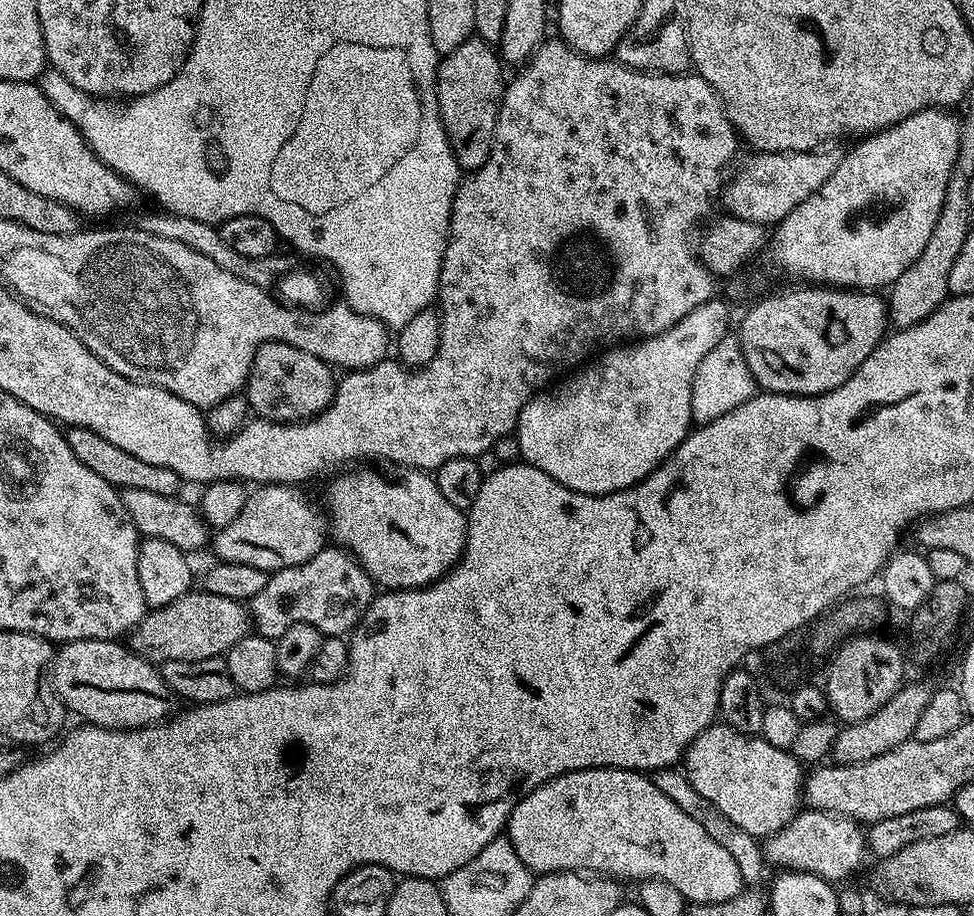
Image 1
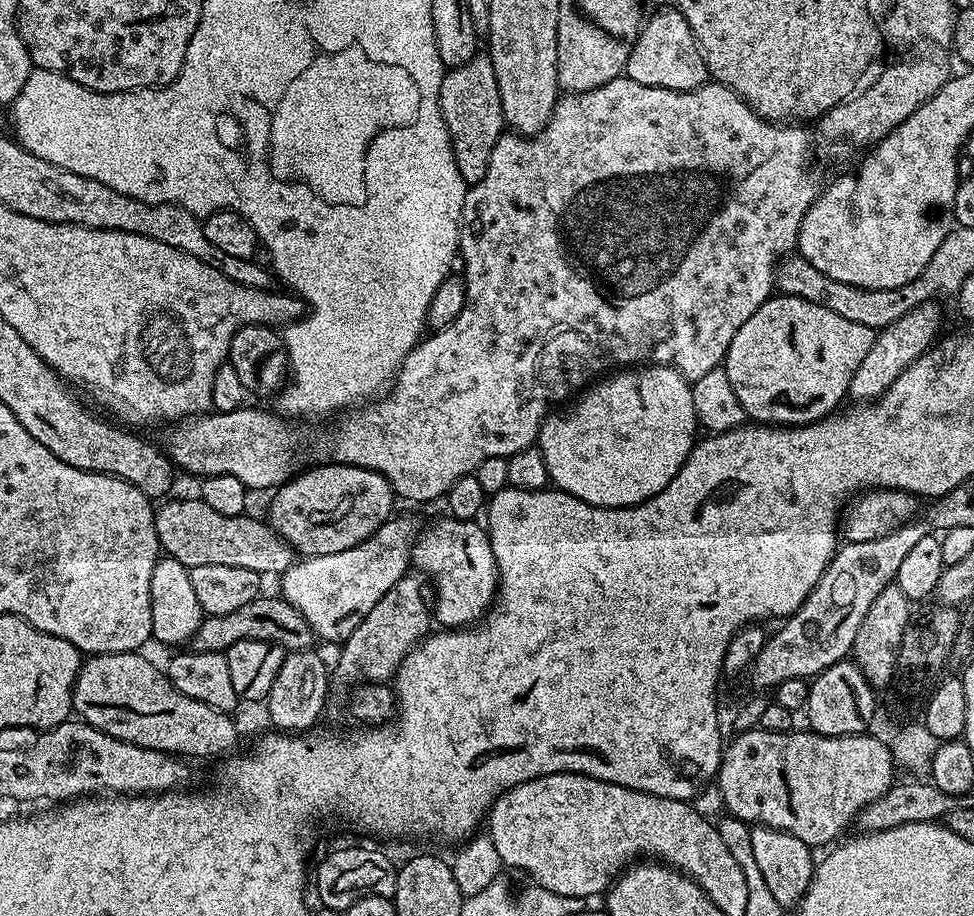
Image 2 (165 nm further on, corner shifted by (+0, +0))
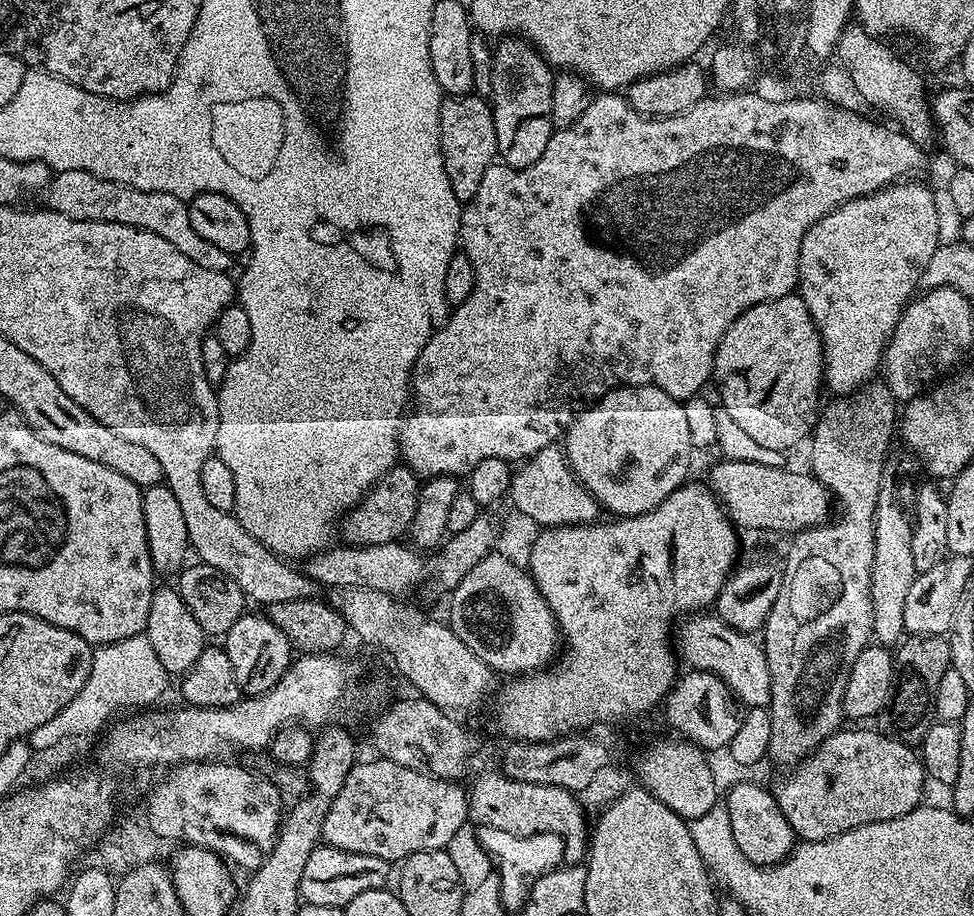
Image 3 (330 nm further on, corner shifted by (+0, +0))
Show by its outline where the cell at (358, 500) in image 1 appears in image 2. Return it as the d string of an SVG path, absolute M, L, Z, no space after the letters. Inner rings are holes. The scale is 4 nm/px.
M445 515L444 520L436 520L428 529L421 531L412 546L411 563L417 573L423 574L436 587L436 604L434 600L434 620L445 629L467 628L484 619L498 591L498 573L492 543L488 529L476 520L455 520Z

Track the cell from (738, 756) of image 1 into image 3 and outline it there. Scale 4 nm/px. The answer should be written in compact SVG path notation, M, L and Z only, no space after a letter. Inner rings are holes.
M868 726L848 727L826 738L826 742L812 755L791 769L792 776L781 782L780 789L775 789L774 795L780 803L782 814L786 814L793 832L801 841L829 840L858 826L905 816L921 807L925 799L924 761L920 759L915 747L884 736L879 730L872 729L871 732Z

